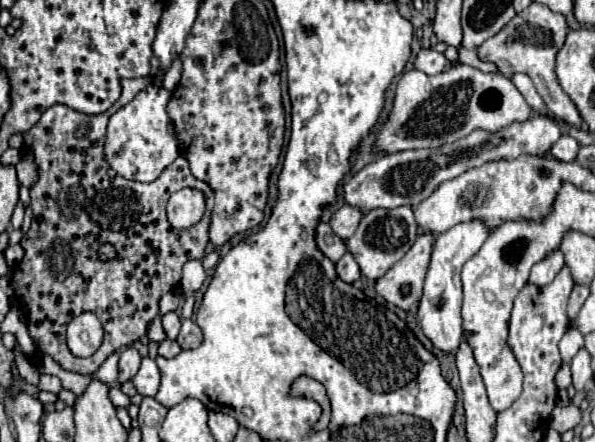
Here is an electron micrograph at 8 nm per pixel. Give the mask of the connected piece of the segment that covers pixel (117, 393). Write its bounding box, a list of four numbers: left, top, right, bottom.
[110,387,130,409]

